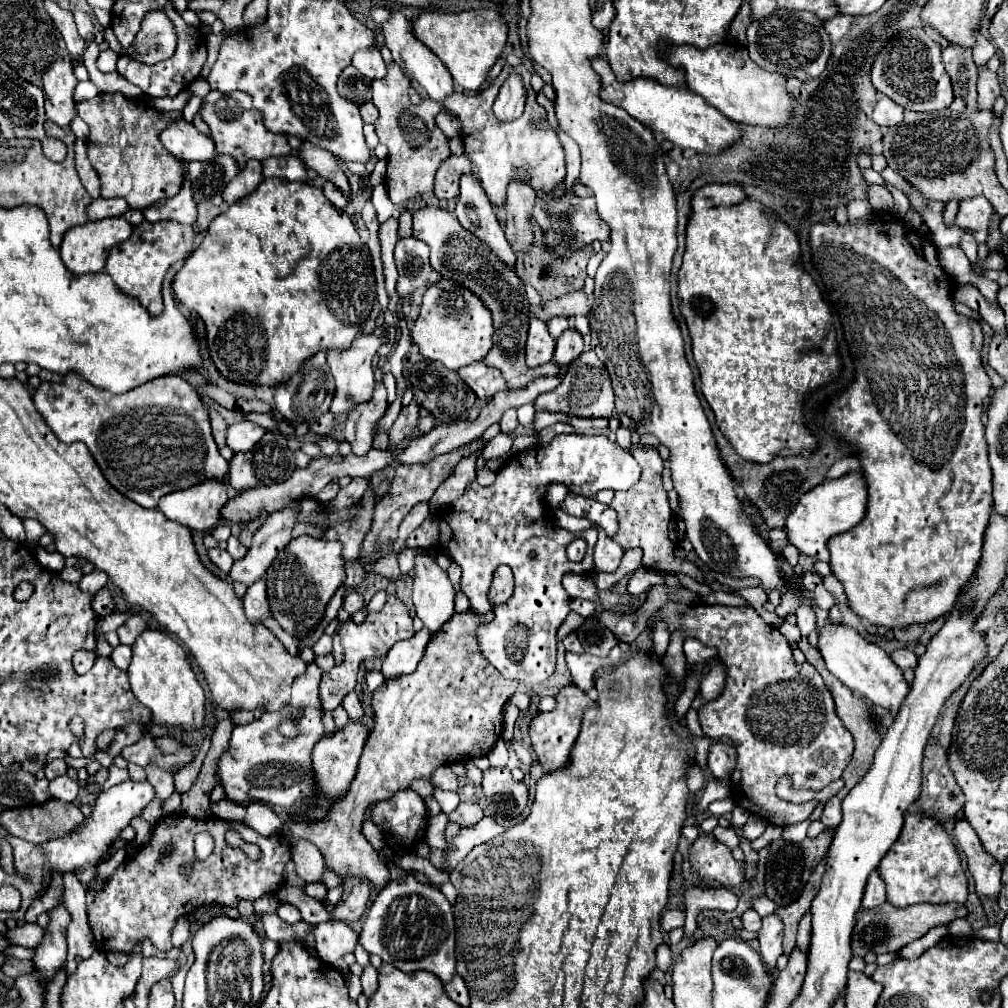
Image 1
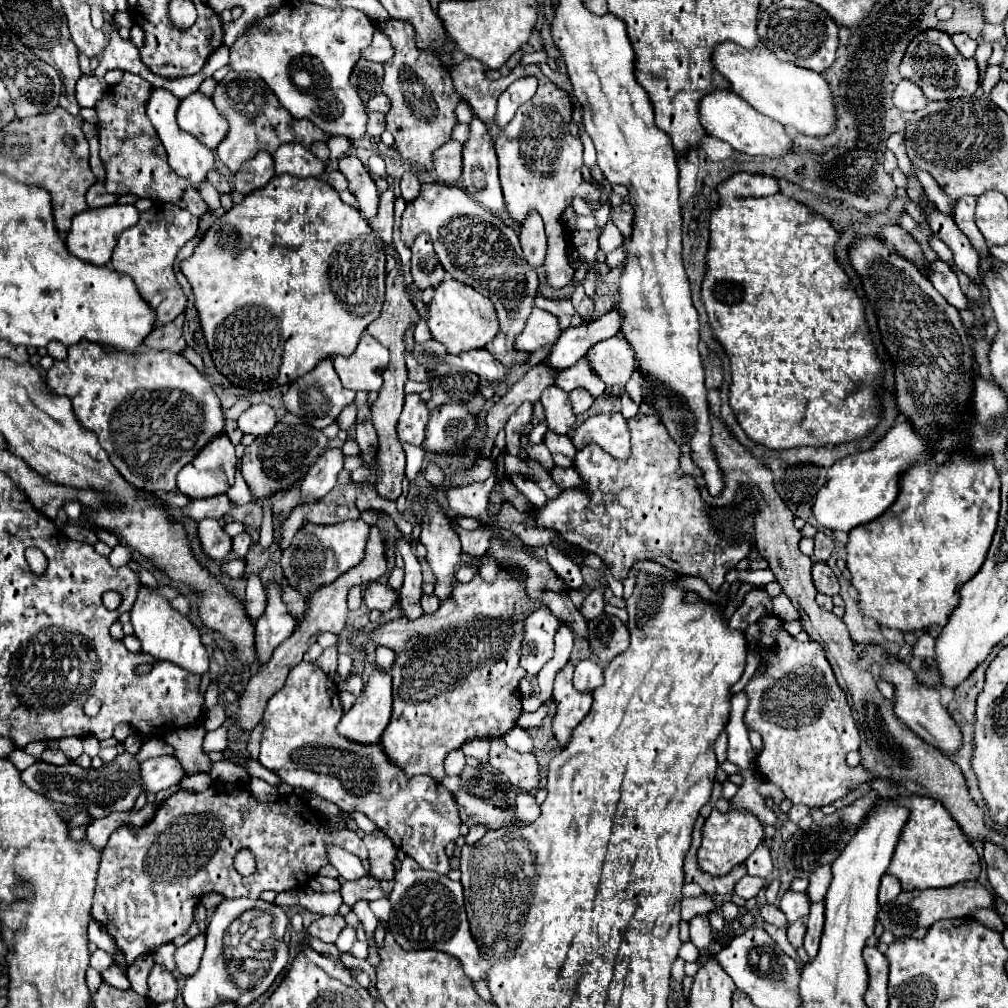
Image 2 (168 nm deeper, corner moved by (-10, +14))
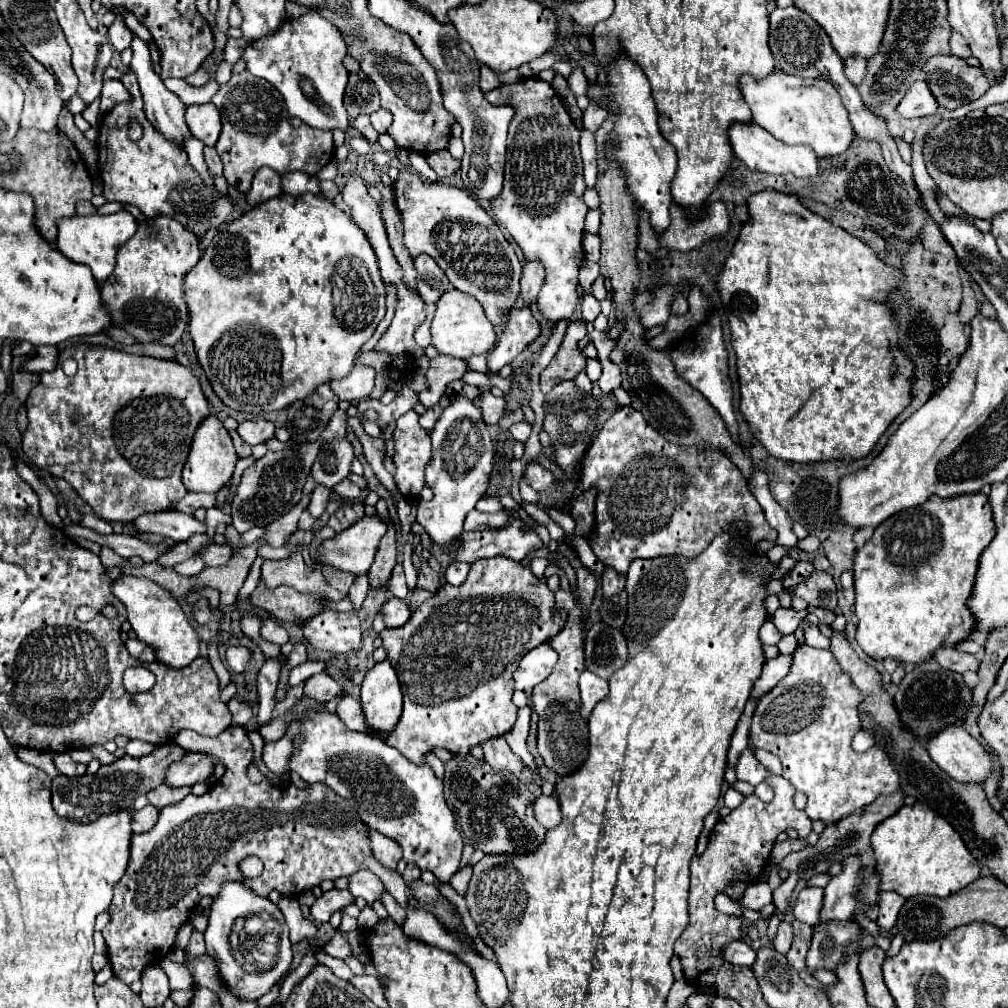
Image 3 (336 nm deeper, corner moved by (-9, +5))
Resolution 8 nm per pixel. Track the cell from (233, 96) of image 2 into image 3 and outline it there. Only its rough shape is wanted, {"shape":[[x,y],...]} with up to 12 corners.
{"shape":[[234,74],[212,104],[230,190],[262,166],[316,174],[332,132],[290,116],[282,94]]}

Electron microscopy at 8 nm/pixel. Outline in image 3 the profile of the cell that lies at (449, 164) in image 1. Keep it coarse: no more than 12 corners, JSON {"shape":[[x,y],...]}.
{"shape":[[448,150],[428,154],[426,162],[440,178],[460,170]]}

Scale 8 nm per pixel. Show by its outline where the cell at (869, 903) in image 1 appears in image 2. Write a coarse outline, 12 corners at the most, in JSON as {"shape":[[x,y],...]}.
{"shape":[[885,873],[879,887],[879,903],[901,893],[897,877]]}

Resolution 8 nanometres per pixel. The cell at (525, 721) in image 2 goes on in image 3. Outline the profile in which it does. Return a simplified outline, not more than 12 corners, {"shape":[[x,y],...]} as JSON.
{"shape":[[584,670],[580,714],[587,720],[592,708],[608,696],[608,680]]}

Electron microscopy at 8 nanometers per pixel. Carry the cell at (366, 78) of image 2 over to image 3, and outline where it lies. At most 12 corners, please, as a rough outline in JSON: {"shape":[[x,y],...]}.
{"shape":[[350,74],[344,106],[350,118],[380,110],[374,82]]}

